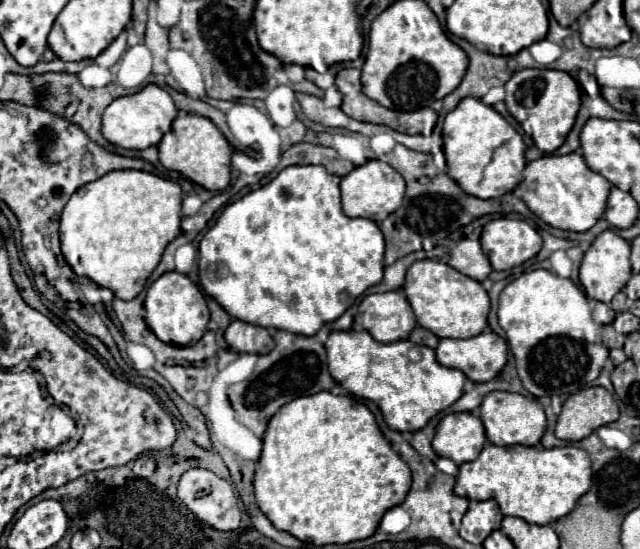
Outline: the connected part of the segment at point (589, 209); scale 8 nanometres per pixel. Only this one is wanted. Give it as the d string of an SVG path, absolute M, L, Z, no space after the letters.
M572 152L566 156L542 156L528 162L524 168L524 180L514 188L514 196L524 200L526 206L546 224L560 230L586 232L604 214L610 188L612 184L604 176L586 166L582 154Z

